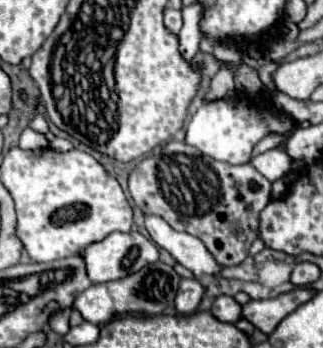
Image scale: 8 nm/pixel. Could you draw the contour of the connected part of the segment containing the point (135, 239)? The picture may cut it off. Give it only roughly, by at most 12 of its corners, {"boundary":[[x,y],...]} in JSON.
{"boundary":[[132,230],[92,242],[84,258],[94,284],[120,280],[158,260],[150,238]]}

